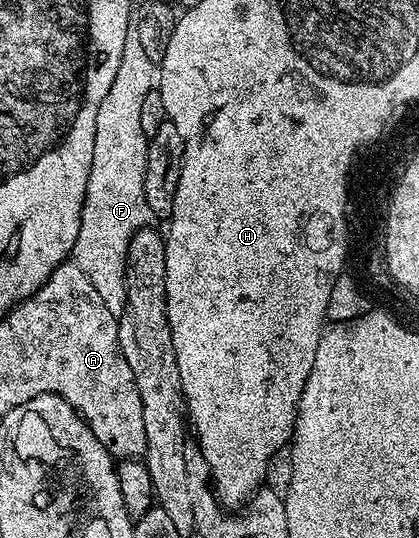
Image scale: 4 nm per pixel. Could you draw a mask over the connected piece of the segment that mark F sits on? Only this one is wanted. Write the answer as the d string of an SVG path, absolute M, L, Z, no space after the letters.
M136 32L126 35L118 73L110 85L110 93L106 93L106 97L102 97L102 105L98 105L94 161L90 165L90 177L84 194L78 241L71 254L78 269L90 277L90 285L98 289L106 309L116 316L120 316L126 305L124 274L130 241L150 223L144 192L149 138L142 133L141 106L146 93L157 86L158 67L150 61L150 57L146 57L140 38L136 39Z

